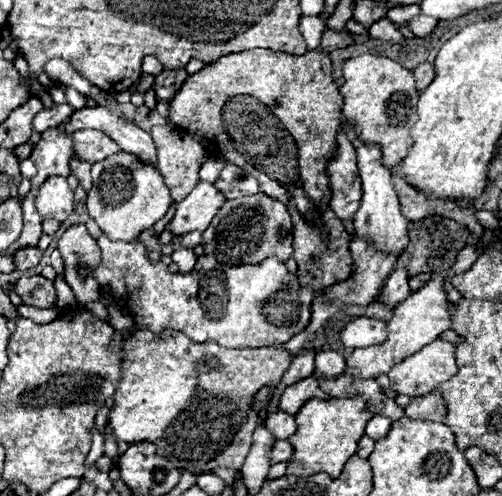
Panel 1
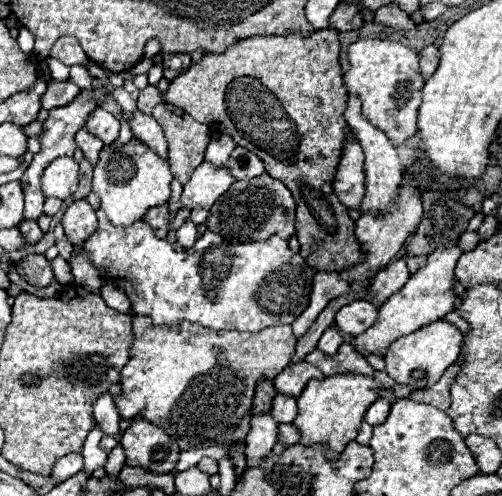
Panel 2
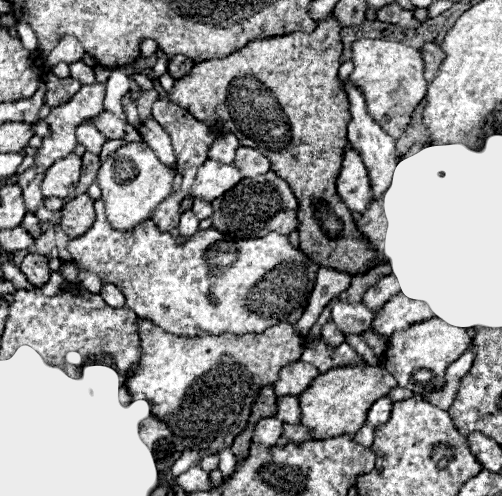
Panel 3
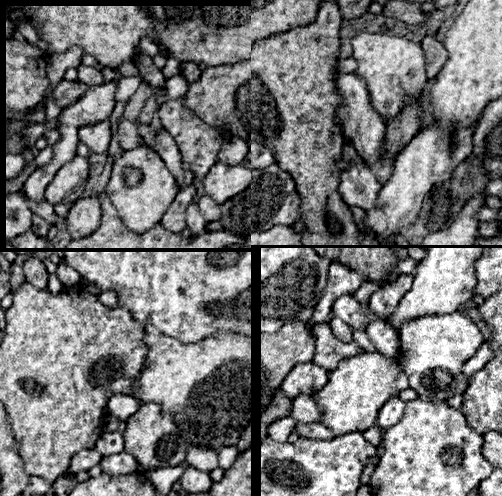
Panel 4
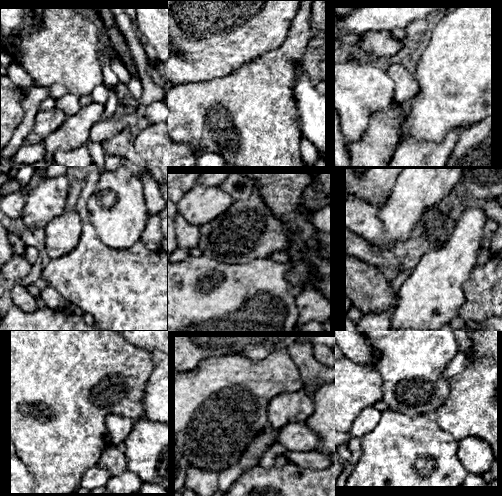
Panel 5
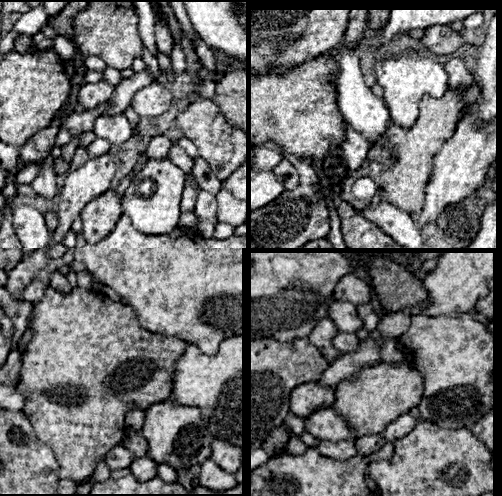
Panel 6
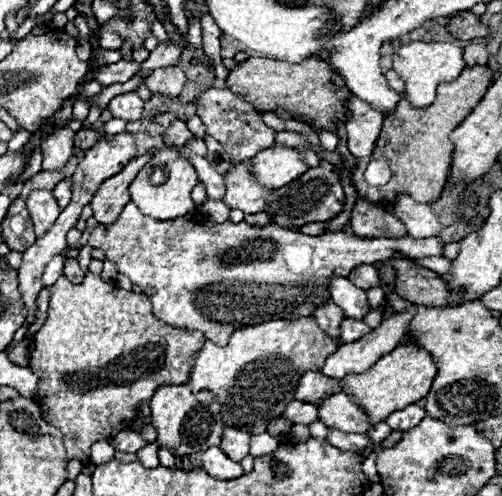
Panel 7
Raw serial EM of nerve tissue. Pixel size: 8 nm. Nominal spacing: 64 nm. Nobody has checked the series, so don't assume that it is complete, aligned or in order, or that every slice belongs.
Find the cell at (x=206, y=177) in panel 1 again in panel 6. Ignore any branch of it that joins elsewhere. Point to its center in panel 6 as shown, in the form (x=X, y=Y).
(x=265, y=161)

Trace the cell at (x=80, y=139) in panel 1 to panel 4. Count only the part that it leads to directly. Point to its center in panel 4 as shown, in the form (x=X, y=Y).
(x=128, y=135)

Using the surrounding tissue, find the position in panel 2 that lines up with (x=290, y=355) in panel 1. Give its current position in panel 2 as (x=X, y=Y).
(x=290, y=339)

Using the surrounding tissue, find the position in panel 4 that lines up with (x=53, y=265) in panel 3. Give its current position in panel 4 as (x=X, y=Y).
(x=52, y=268)

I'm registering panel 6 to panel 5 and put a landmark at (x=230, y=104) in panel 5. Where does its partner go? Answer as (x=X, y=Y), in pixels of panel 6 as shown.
(x=281, y=102)

